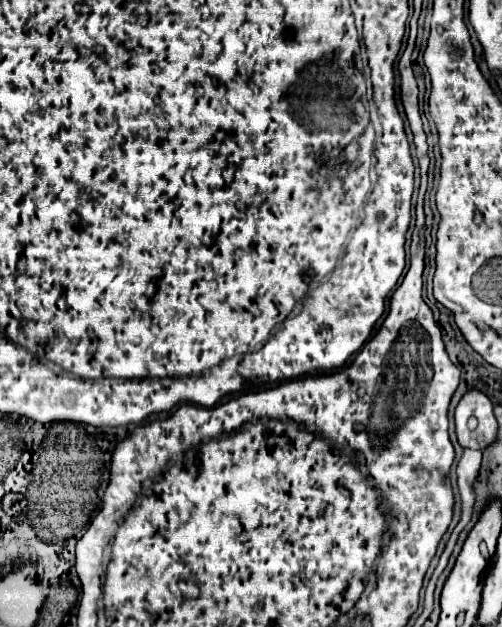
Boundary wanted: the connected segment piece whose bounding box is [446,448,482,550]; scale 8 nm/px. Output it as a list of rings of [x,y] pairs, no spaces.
[[[470,448],[464,450],[464,454],[462,454],[462,458],[458,462],[456,472],[458,472],[458,488],[460,488],[460,496],[462,496],[462,520],[456,526],[456,530],[452,534],[452,540],[450,540],[446,550],[452,550],[458,534],[466,528],[466,524],[472,518],[472,508],[474,508],[474,500],[476,500],[474,480],[478,478],[480,462],[482,462],[482,452],[480,450],[470,450]]]

